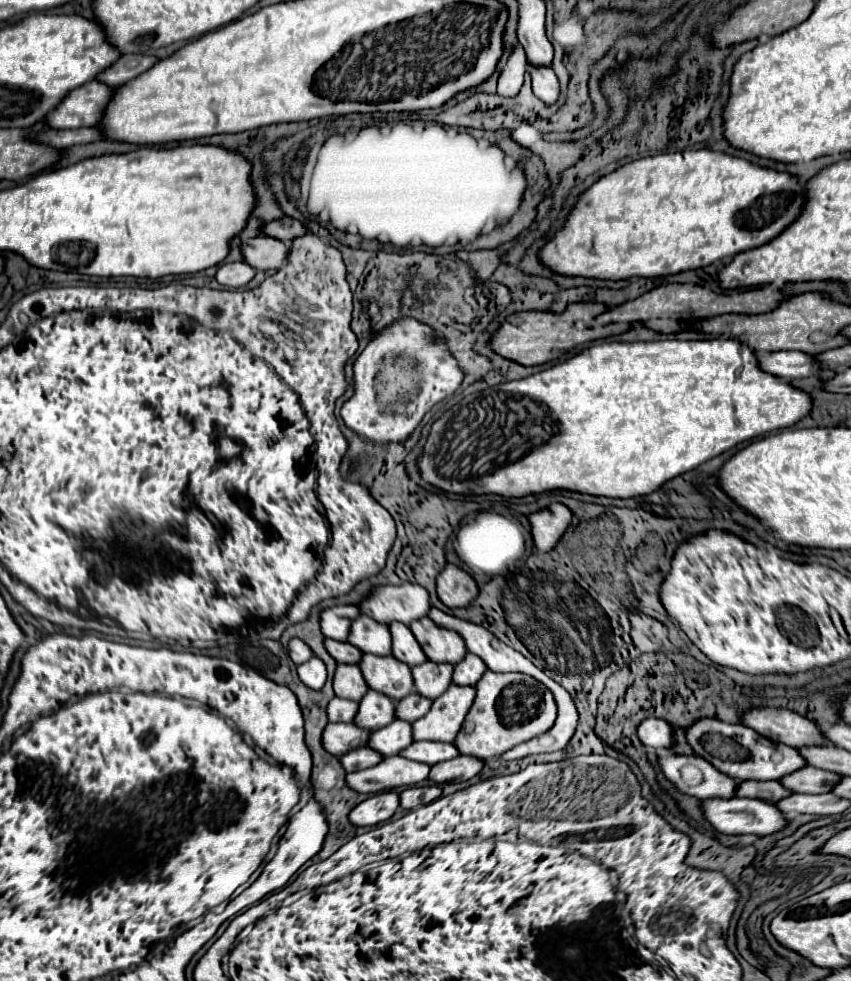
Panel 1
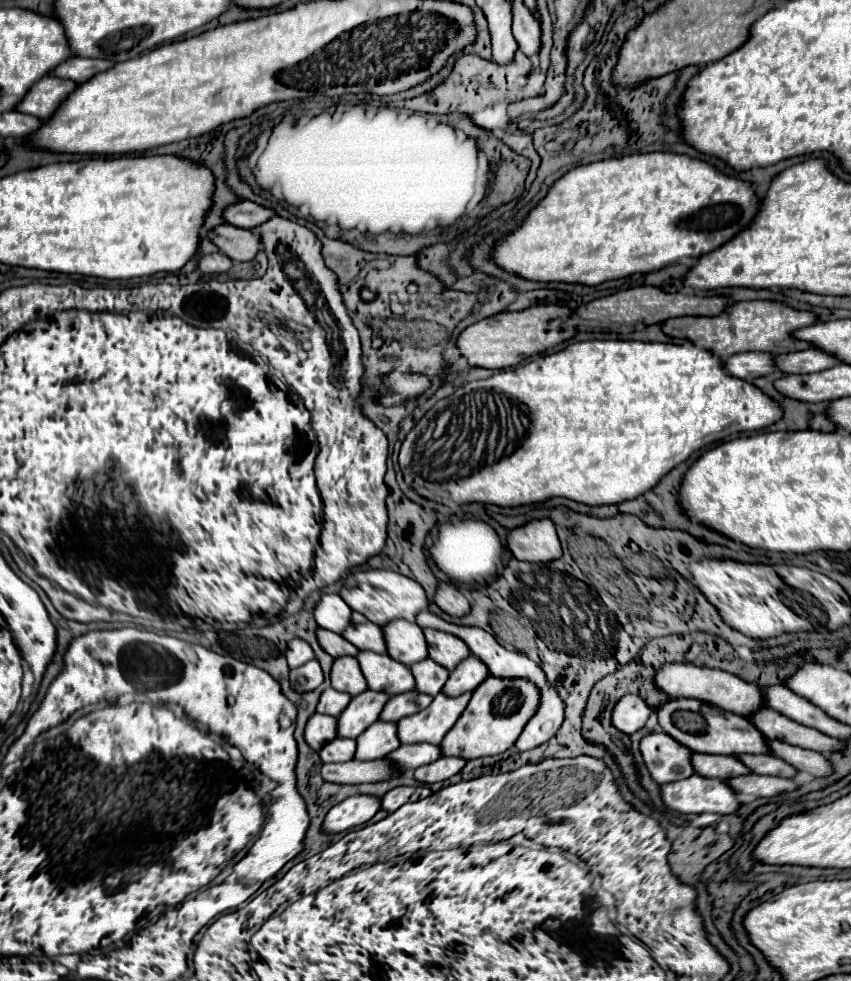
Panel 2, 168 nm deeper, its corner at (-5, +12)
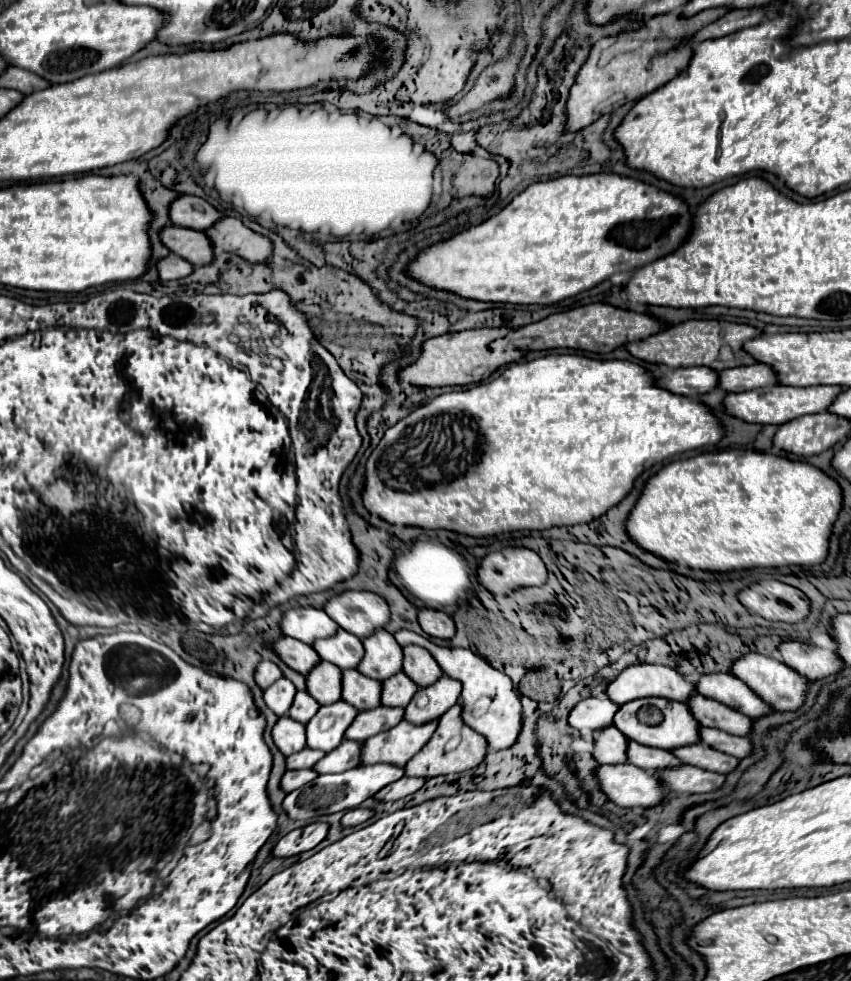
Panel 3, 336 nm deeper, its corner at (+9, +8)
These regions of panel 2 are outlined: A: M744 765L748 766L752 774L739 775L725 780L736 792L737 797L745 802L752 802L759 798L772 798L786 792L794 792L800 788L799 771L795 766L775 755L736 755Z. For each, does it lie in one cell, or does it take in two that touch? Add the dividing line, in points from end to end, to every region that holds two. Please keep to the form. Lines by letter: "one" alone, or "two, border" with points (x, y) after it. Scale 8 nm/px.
A: two, border (753, 773), (774, 775), (795, 779)

